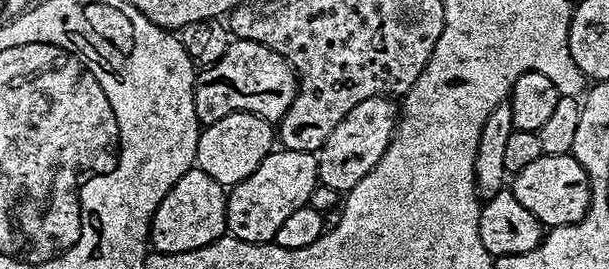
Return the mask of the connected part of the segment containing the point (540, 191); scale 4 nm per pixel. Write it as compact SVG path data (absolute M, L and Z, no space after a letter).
M573 155L545 156L537 158L525 170L514 173L509 184L517 202L529 210L539 223L548 229L560 228L566 224L579 224L585 218L591 201L591 183L577 158Z

